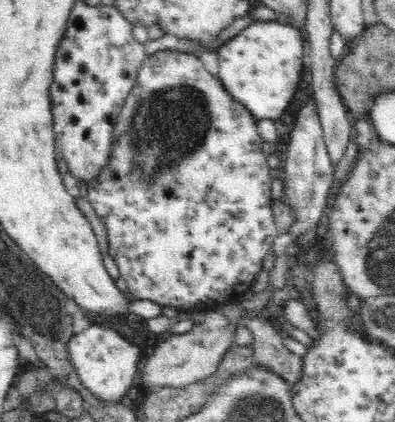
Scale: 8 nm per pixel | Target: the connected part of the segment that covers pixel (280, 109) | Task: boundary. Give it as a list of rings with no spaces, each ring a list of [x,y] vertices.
[[[256,20],[217,49],[218,77],[226,92],[248,105],[253,117],[274,120],[286,111],[302,82],[307,56],[303,35],[292,23]]]

